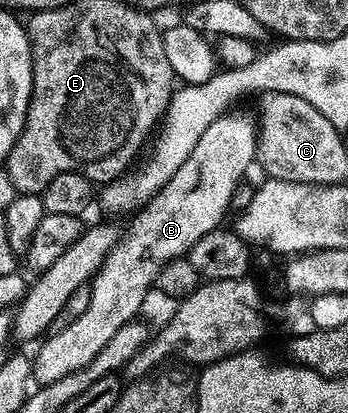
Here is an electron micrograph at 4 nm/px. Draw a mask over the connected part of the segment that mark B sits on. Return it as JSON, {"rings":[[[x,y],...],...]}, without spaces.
{"rings":[[[233,114],[221,115],[203,129],[203,137],[199,137],[187,161],[129,219],[129,232],[118,238],[91,280],[87,309],[72,316],[66,327],[58,326],[44,340],[46,343],[38,349],[37,356],[32,356],[34,384],[59,381],[59,377],[67,377],[67,373],[83,369],[83,365],[87,365],[87,361],[91,361],[91,357],[95,357],[95,353],[99,353],[99,349],[103,349],[103,345],[107,345],[123,325],[140,316],[137,314],[145,303],[145,294],[156,284],[160,271],[172,259],[188,256],[199,237],[222,226],[221,218],[230,214],[229,202],[236,186],[246,178],[245,170],[254,166],[257,157],[254,122]]]}

